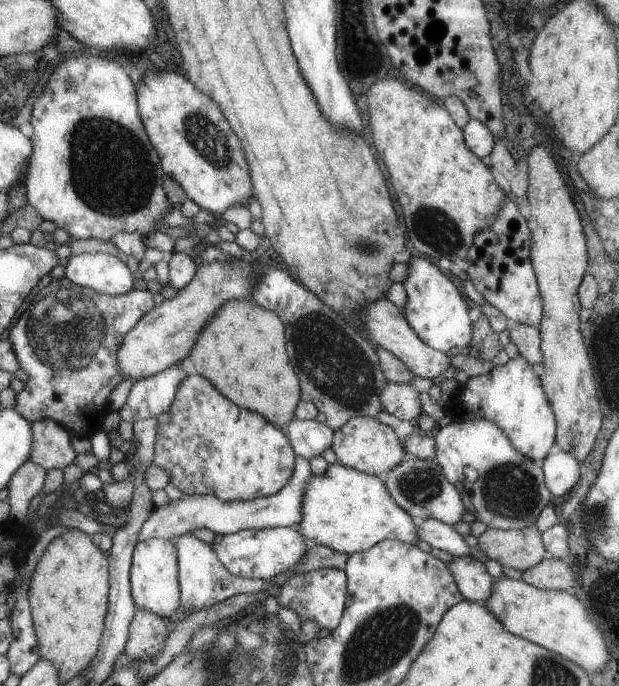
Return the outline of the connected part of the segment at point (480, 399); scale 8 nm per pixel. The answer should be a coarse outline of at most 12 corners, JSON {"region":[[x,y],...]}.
{"region":[[518,355],[468,377],[445,410],[491,421],[543,460],[556,420]]}

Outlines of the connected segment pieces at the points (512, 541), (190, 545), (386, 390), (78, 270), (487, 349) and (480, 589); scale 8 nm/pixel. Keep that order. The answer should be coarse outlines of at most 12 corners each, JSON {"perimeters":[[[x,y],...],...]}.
{"perimeters":[[[533,526],[487,527],[476,548],[501,566],[523,572],[546,557]],[[191,533],[173,543],[185,615],[267,579],[232,575]],[[387,383],[382,410],[399,418],[419,417],[418,393],[408,384]],[[79,253],[67,280],[104,295],[133,288],[121,257]],[[482,314],[474,322],[468,355],[491,361],[502,348]],[[469,555],[447,566],[463,599],[486,602],[494,578]]]}

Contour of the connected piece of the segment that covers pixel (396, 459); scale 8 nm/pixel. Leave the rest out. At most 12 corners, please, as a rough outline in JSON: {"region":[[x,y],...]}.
{"region":[[373,417],[333,431],[340,465],[382,476],[403,458],[402,441]]}

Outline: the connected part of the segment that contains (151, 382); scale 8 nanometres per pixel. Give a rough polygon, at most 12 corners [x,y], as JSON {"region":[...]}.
{"region":[[181,364],[134,381],[120,419],[133,424],[167,412],[186,376]]}

